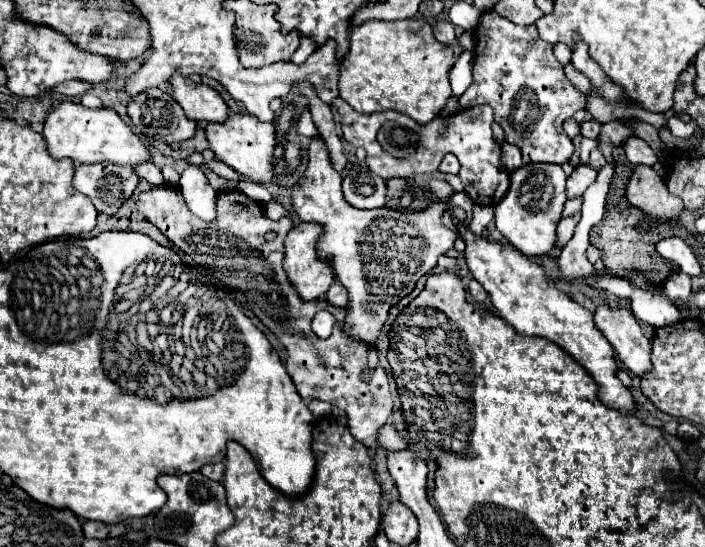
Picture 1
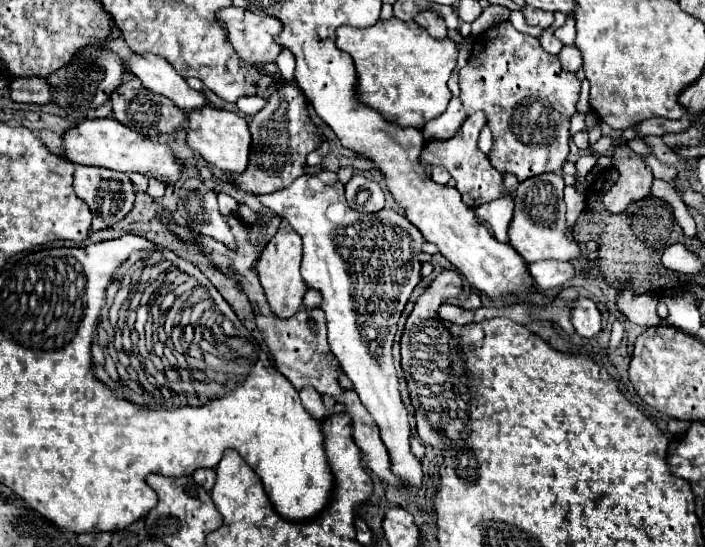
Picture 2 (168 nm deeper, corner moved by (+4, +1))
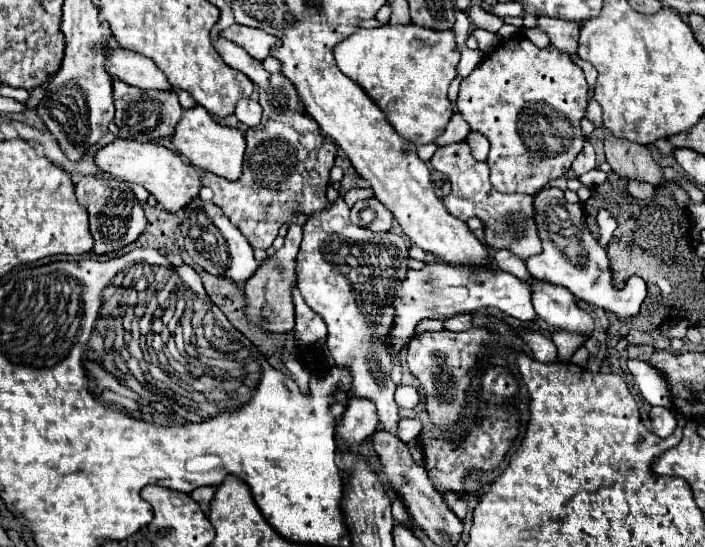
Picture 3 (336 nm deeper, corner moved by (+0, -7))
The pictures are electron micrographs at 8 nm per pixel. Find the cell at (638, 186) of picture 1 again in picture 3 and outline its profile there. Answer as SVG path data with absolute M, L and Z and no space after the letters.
M606 135L604 151L612 171L624 179L658 185L664 177L662 177L660 165L650 155L650 149L646 145L632 143L632 141L630 141L630 147L626 145L628 145L628 139Z

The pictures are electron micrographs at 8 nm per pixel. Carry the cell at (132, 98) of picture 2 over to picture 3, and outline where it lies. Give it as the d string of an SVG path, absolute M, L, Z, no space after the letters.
M114 79L114 105L116 115L114 123L126 131L130 137L138 137L140 141L158 141L164 137L172 137L176 123L182 117L182 105L178 103L178 95L174 91L140 91L124 81Z

